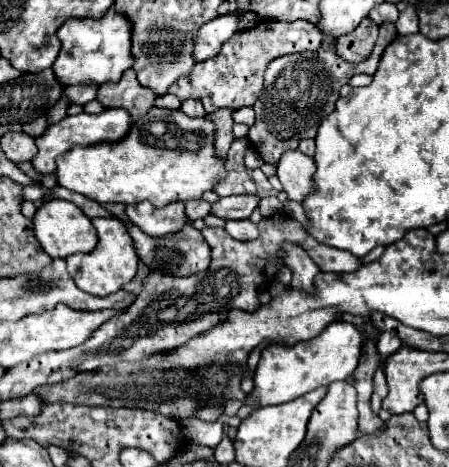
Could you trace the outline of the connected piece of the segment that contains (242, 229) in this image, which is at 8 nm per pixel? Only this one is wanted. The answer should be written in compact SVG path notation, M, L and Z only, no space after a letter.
M237 220L237 222L227 222L225 230L229 232L231 238L239 240L239 242L249 242L249 240L255 240L259 238L259 230L253 222L249 220Z

